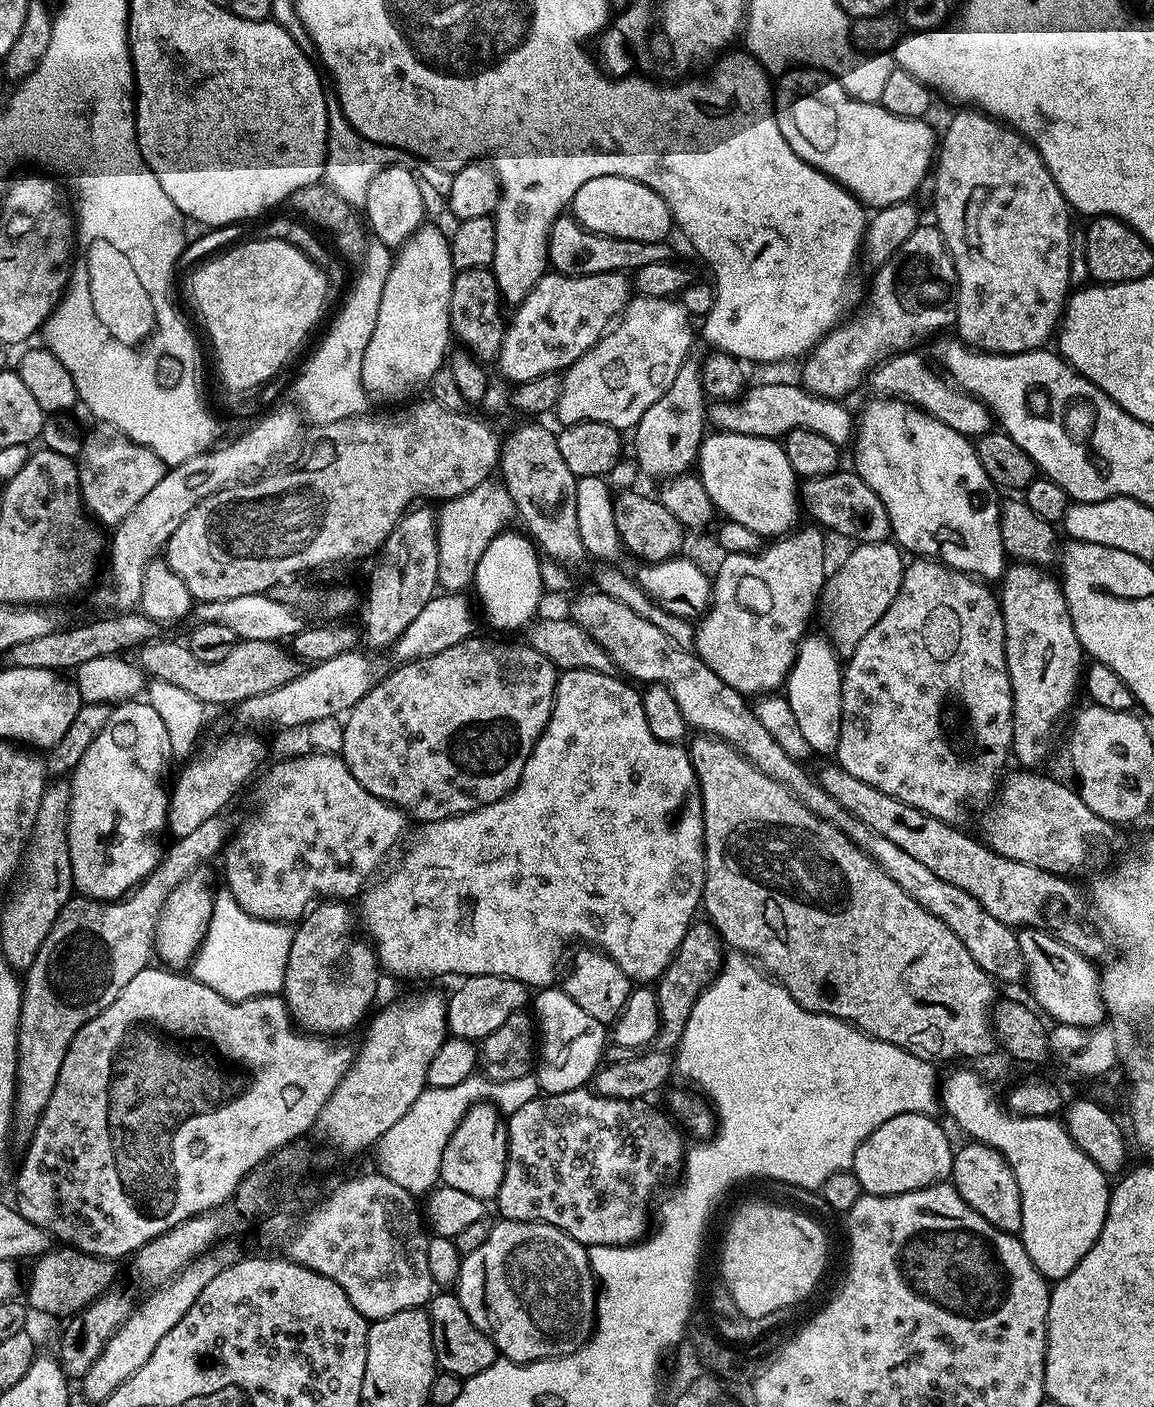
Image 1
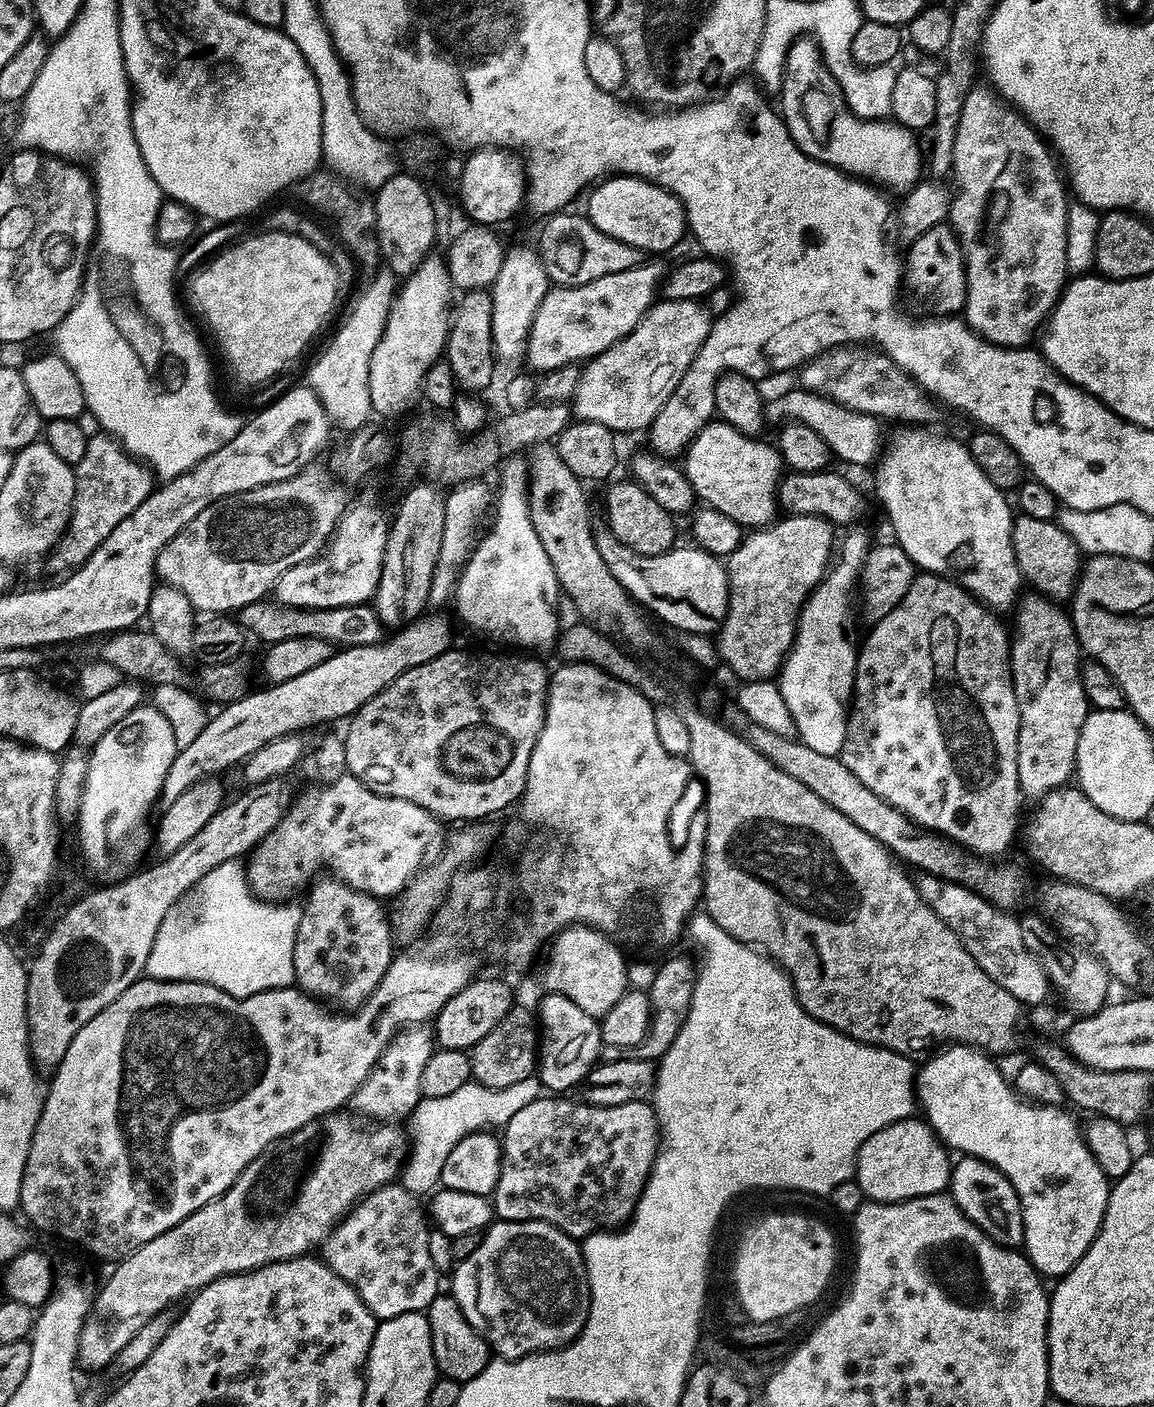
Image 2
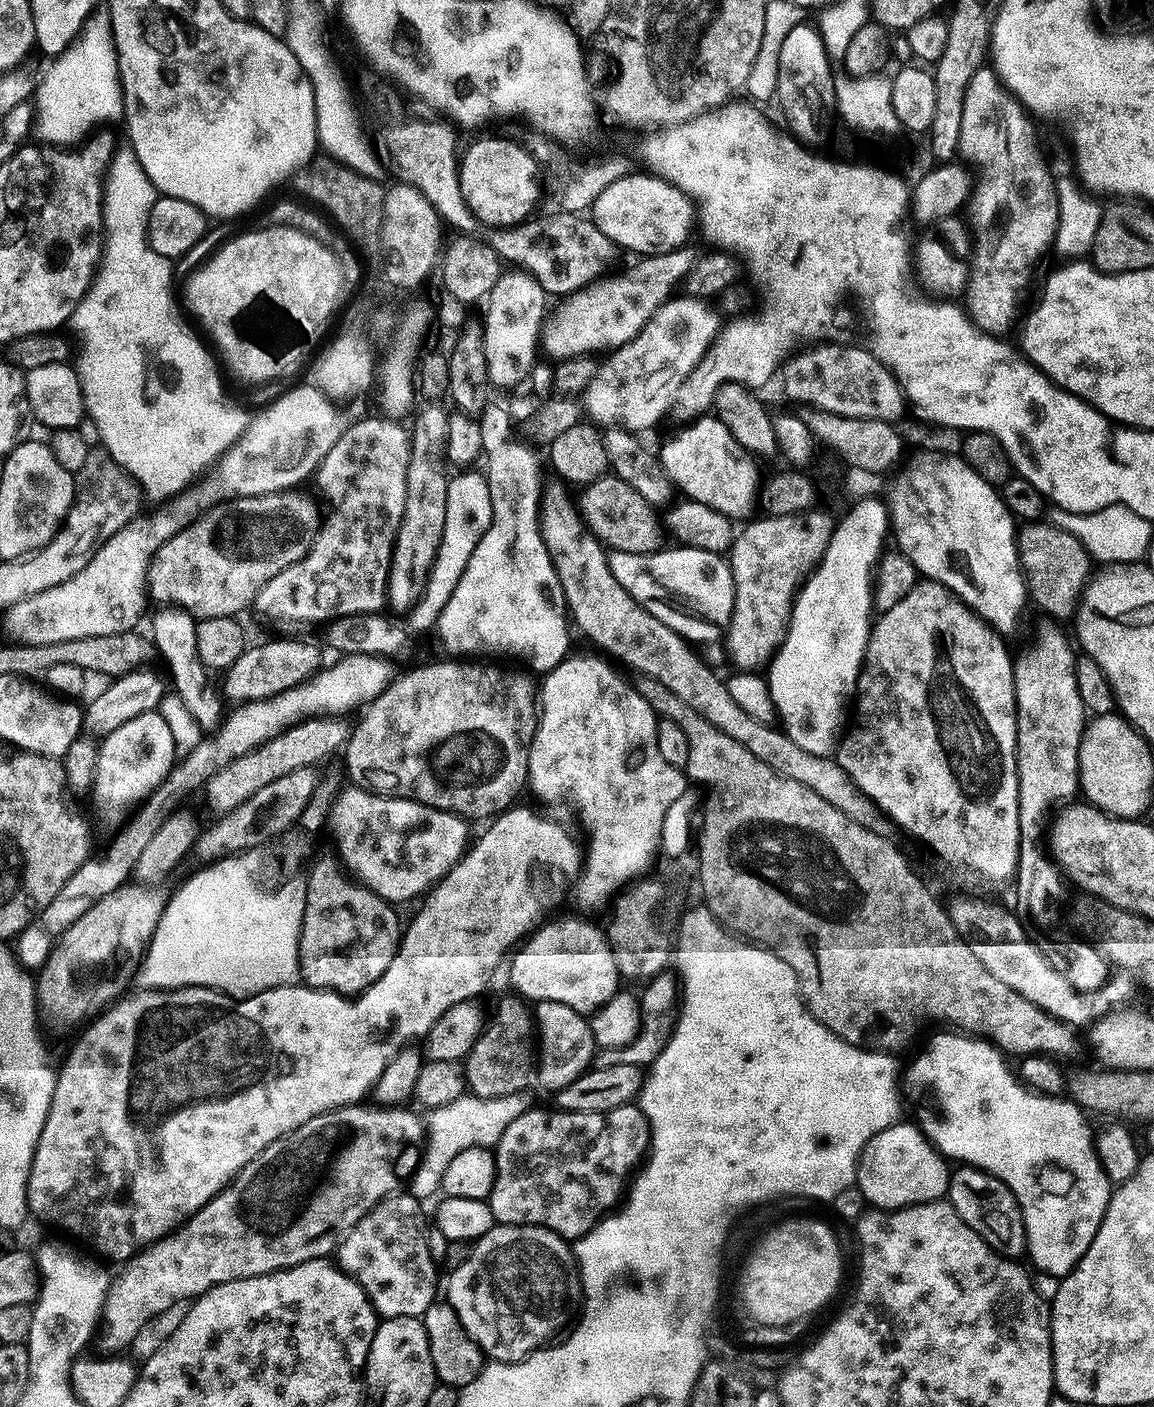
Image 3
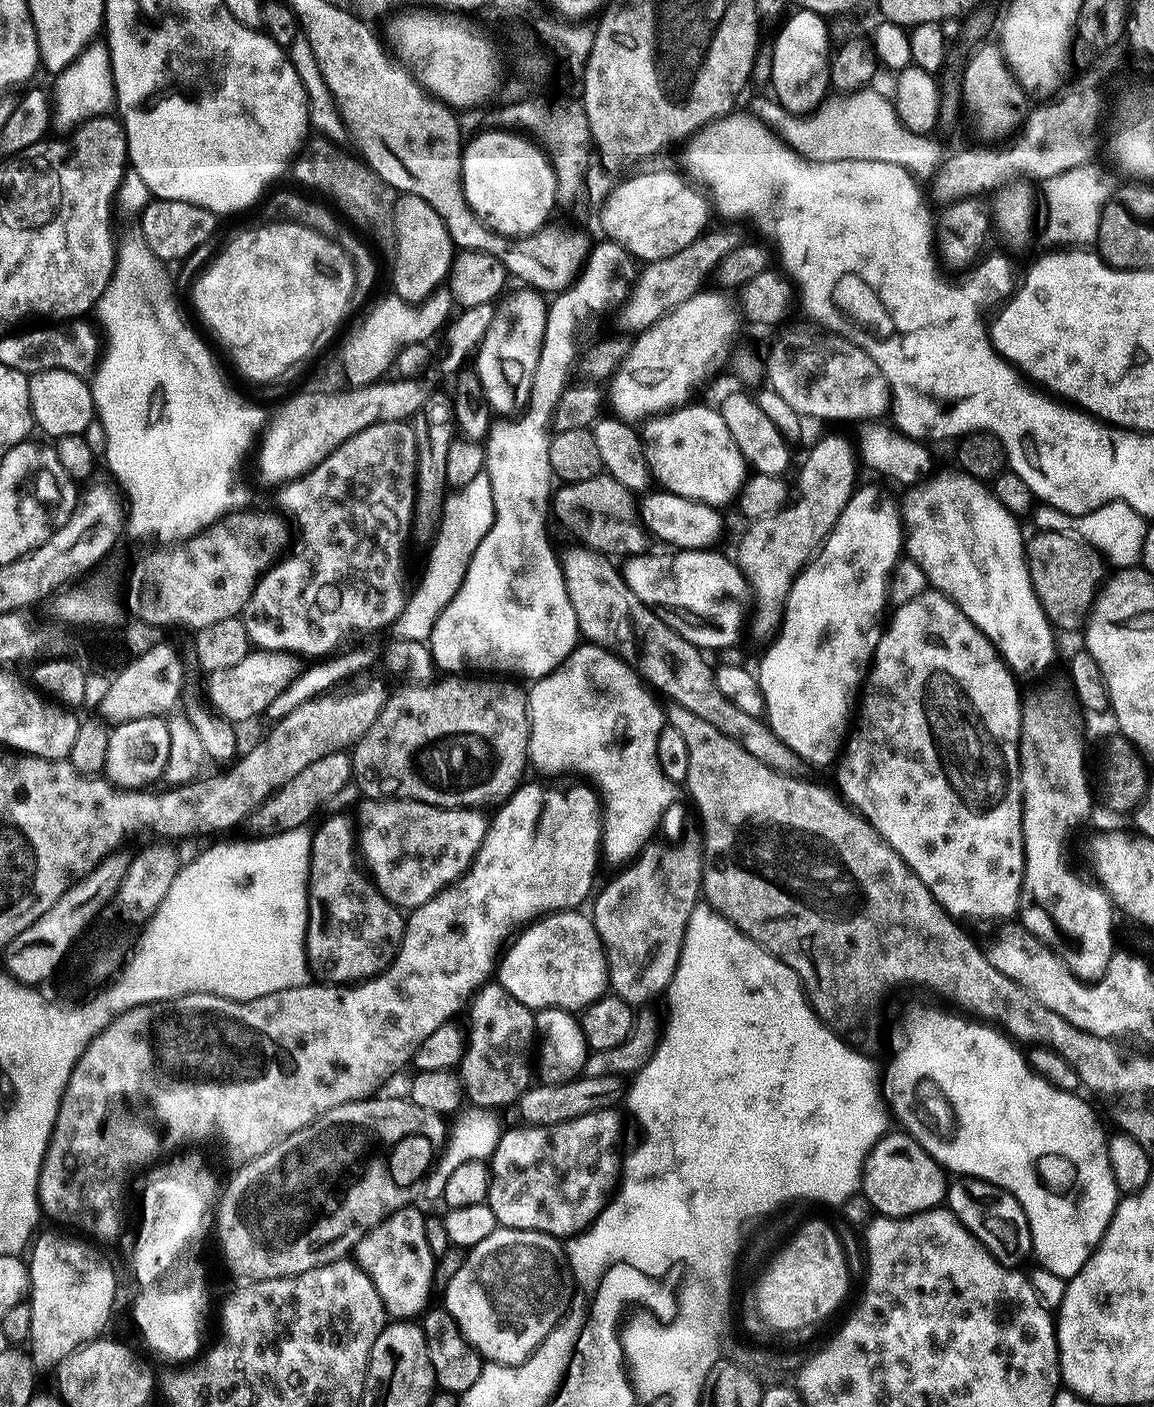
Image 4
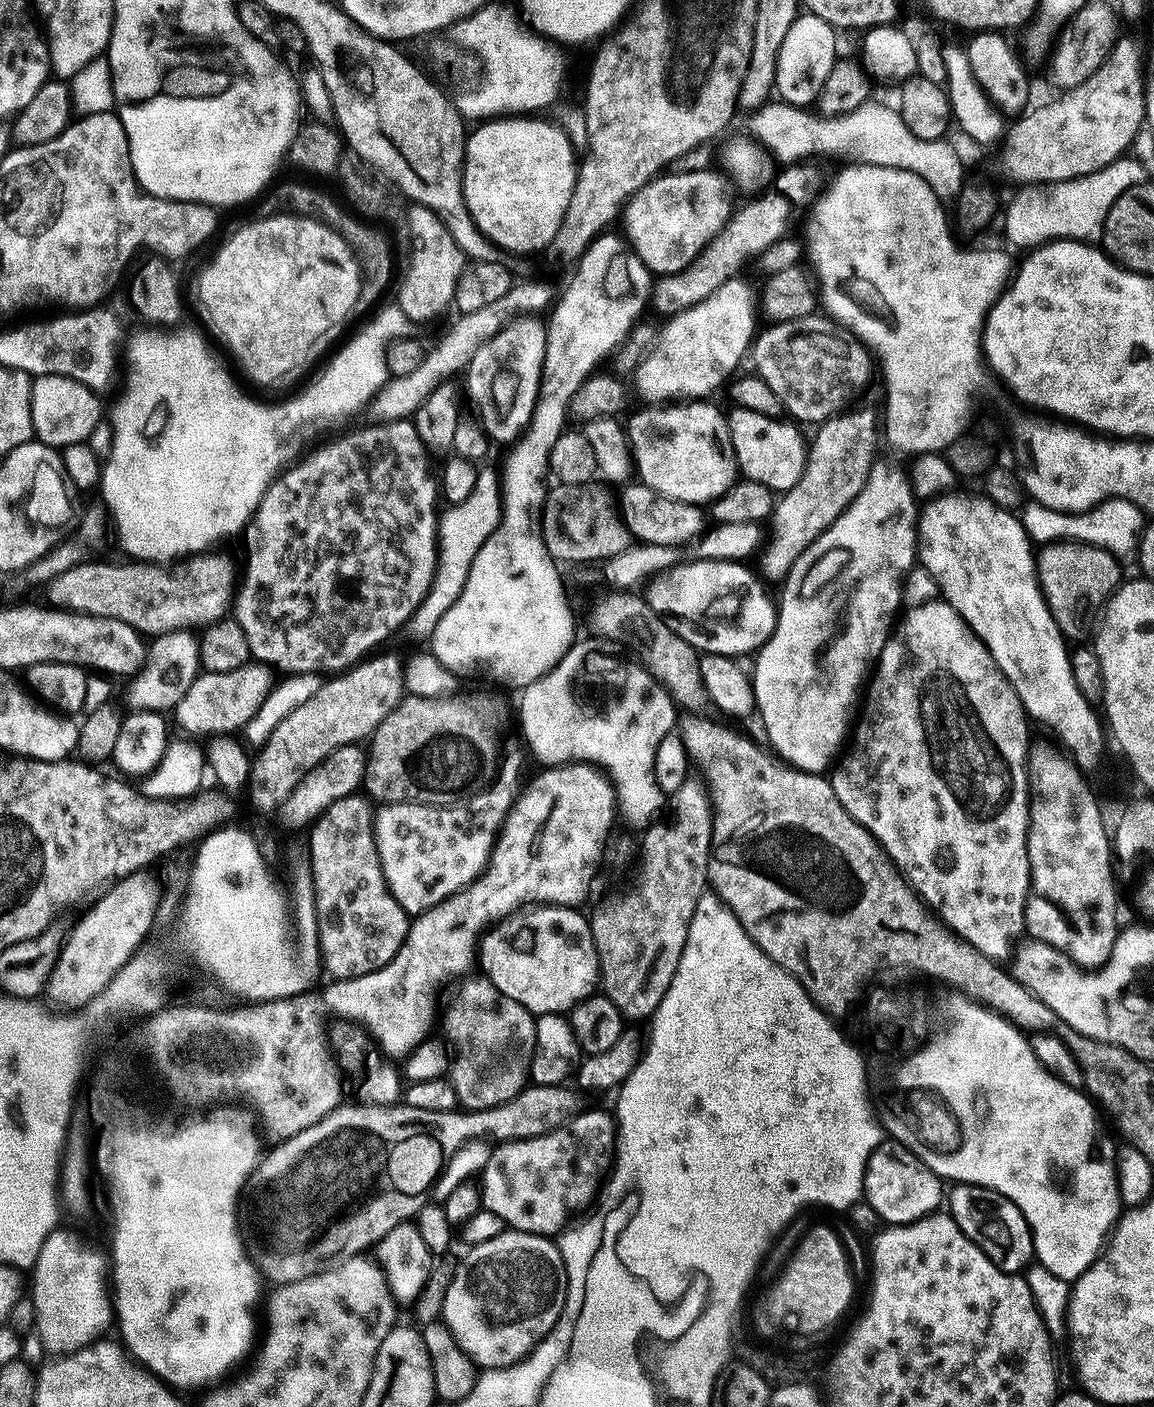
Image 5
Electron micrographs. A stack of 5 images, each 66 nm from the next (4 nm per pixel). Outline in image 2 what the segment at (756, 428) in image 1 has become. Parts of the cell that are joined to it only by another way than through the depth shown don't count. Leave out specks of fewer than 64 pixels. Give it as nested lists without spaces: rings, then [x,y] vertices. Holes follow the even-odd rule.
[[[800,386],[794,388],[793,392],[788,392],[777,400],[767,401],[766,416],[769,421],[780,420],[779,422],[810,426],[810,430],[814,430],[814,434],[821,436],[822,442],[830,446],[833,457],[837,461],[845,460],[848,464],[869,463],[868,465],[871,465],[881,455],[880,425],[882,424],[877,417],[844,408],[835,401],[815,392],[805,391]]]

